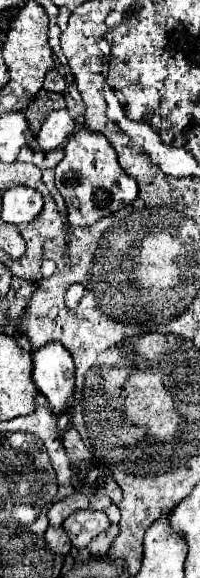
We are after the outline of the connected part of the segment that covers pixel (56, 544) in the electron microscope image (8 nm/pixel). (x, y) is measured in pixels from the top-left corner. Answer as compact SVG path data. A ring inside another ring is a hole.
M48 527L46 543L58 555L68 555L72 549L72 543L70 543L70 539L62 527Z

